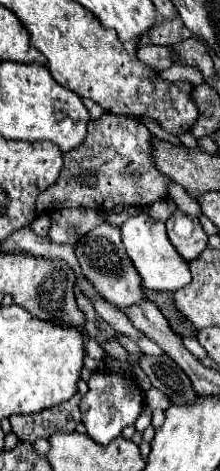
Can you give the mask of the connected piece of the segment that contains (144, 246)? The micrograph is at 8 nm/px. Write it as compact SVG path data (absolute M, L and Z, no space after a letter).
M142 212L130 218L120 230L122 230L122 242L126 248L126 254L130 256L134 268L138 268L144 288L160 290L160 292L176 292L192 280L188 262L184 262L182 256L176 252L176 248L170 244L162 222L156 222L146 212Z

